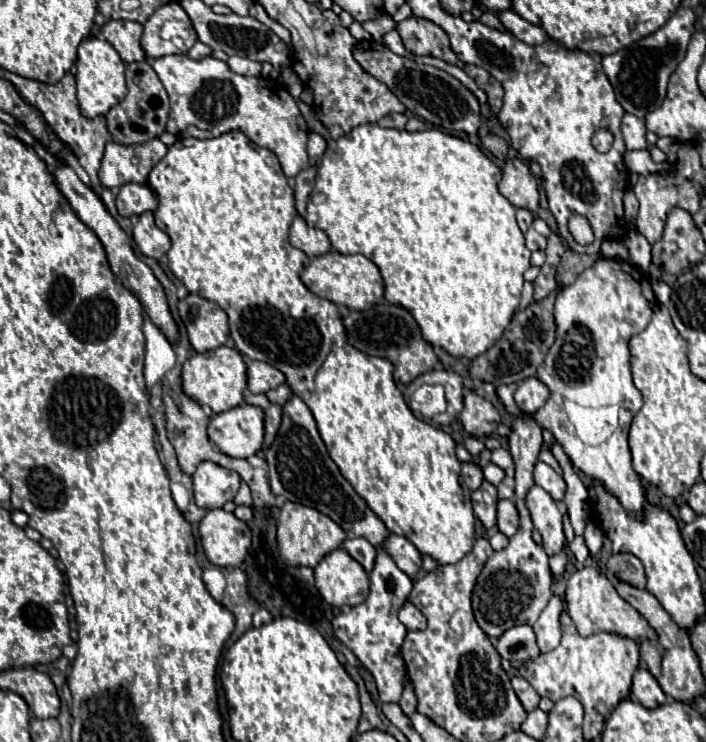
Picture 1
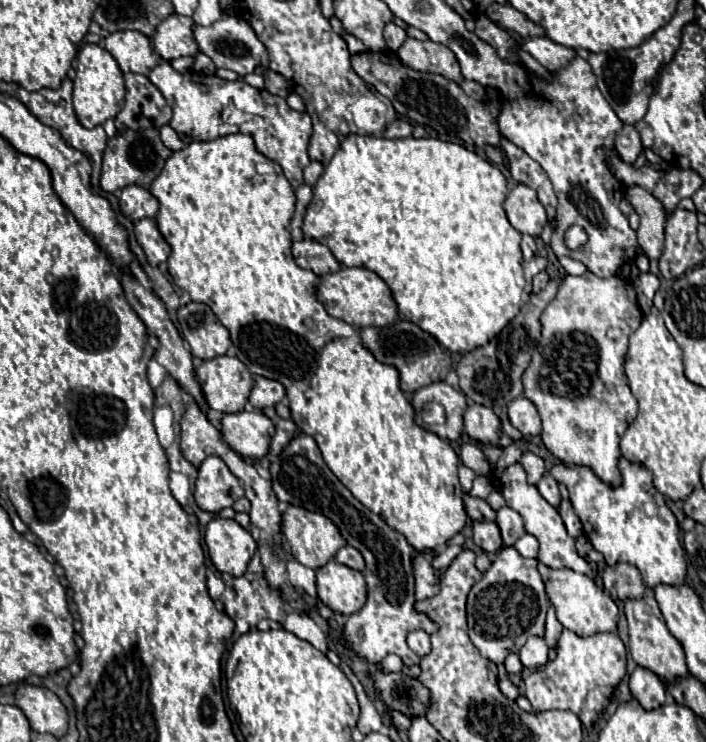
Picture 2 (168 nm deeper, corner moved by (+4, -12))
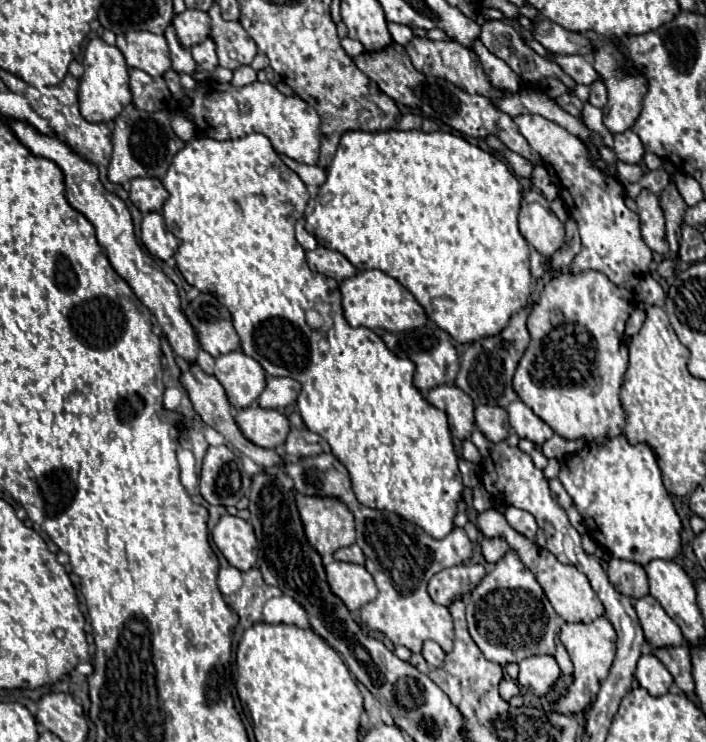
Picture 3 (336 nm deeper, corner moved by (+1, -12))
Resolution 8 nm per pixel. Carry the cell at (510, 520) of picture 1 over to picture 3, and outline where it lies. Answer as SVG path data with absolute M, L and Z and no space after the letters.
M509 506L507 512L505 512L505 518L507 518L507 522L509 522L519 534L535 540L537 522L535 522L535 518L533 518L529 512L519 510L519 508L515 508L515 506Z

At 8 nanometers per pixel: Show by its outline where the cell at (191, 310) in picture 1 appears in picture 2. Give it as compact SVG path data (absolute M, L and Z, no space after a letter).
M190 302L178 310L180 334L190 344L192 356L210 360L226 354L230 346L230 334L220 324L216 314L198 302Z

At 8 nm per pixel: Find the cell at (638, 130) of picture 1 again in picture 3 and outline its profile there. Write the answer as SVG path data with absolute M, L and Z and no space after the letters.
M631 130L621 132L621 134L615 136L613 152L621 162L627 162L627 164L639 164L643 160L643 154L645 154L639 136Z

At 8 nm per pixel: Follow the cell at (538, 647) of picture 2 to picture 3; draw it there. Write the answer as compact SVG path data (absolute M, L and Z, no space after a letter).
M533 656L519 664L517 682L537 698L547 696L559 678L561 668L557 666L553 656Z

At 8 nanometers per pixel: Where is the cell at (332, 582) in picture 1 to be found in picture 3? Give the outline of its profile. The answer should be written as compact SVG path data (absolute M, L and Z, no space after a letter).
M333 560L325 566L325 570L331 590L345 602L351 614L357 614L361 606L377 596L377 586L365 566Z

